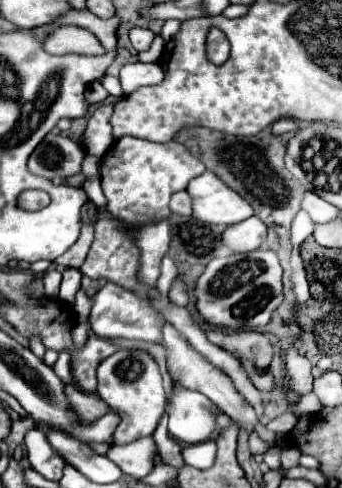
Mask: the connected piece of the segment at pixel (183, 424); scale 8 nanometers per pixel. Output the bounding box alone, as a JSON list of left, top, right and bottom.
[167,385,221,445]

